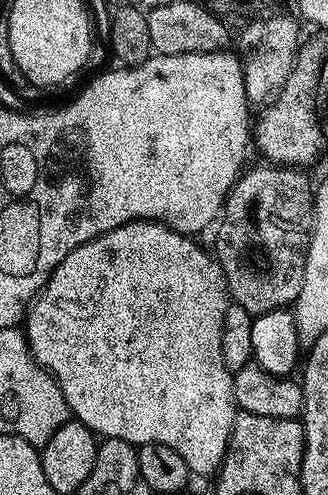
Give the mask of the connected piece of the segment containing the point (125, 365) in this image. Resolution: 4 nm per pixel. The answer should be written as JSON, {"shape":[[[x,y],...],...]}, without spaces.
{"shape":[[[138,221],[132,225],[124,225],[112,229],[81,245],[49,276],[45,288],[37,294],[32,305],[27,310],[23,321],[25,340],[29,342],[29,352],[37,360],[38,365],[51,368],[51,376],[61,389],[69,405],[70,414],[81,424],[92,429],[94,434],[102,438],[118,437],[120,441],[128,441],[134,447],[151,443],[163,443],[171,447],[187,463],[190,474],[212,478],[221,467],[225,458],[225,448],[229,445],[229,436],[233,430],[233,418],[239,410],[233,399],[233,378],[230,370],[225,368],[221,358],[221,328],[227,308],[227,290],[225,277],[221,274],[221,265],[216,256],[196,245],[192,236],[178,233],[164,223],[156,221]]]}

